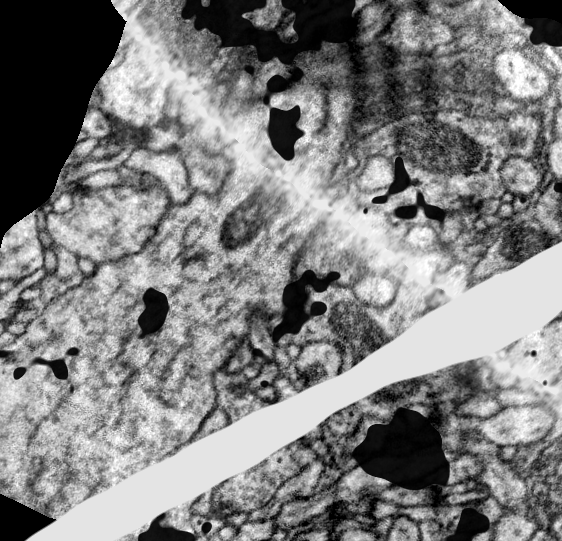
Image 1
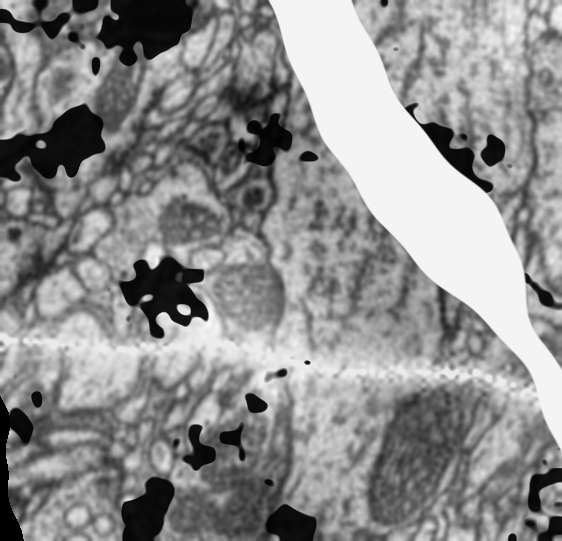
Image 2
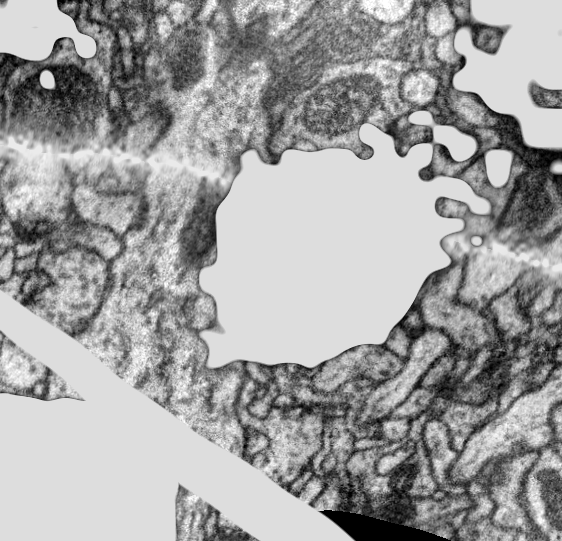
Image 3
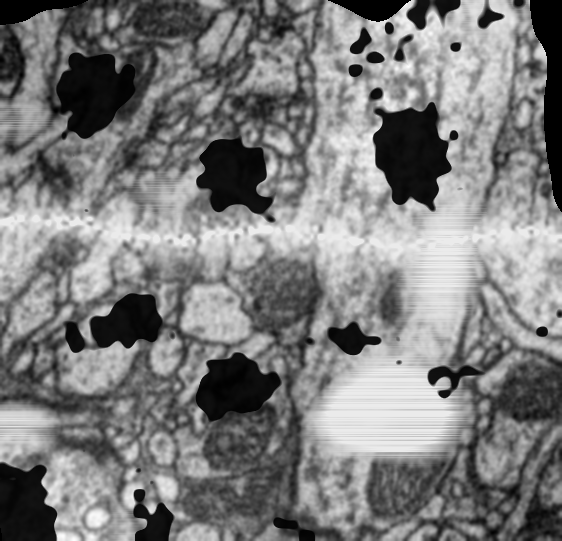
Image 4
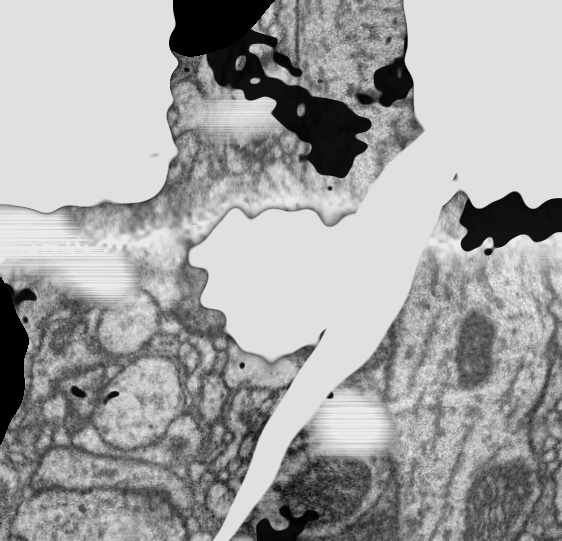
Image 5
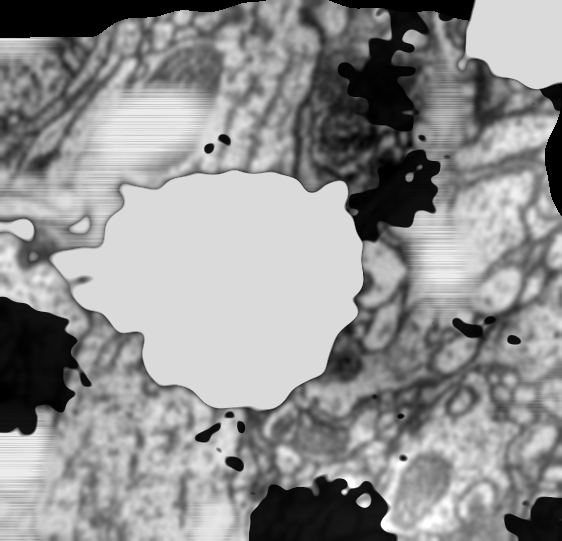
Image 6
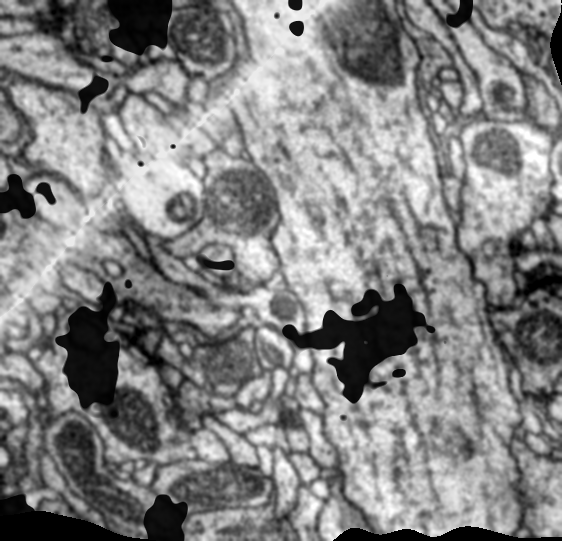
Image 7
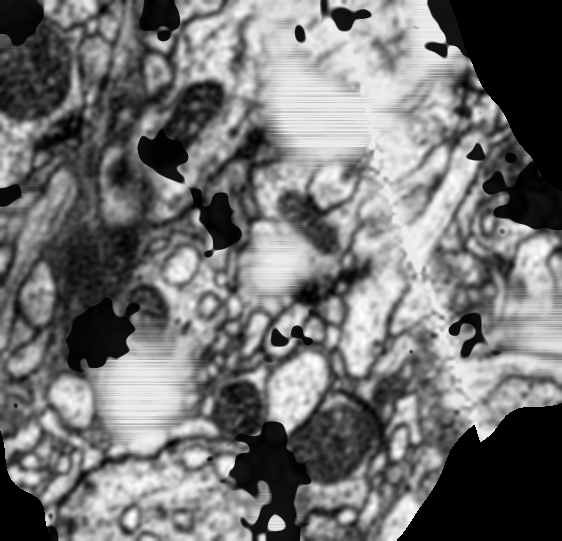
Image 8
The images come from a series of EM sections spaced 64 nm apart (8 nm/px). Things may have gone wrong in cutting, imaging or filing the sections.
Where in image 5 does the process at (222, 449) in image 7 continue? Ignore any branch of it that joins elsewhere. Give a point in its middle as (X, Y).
(208, 75)

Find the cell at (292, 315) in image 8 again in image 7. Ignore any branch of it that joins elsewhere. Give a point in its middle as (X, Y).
(145, 125)

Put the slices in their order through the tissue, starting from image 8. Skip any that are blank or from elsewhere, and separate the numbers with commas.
8, 1, 3, 5, 4, 2, 6, 7

